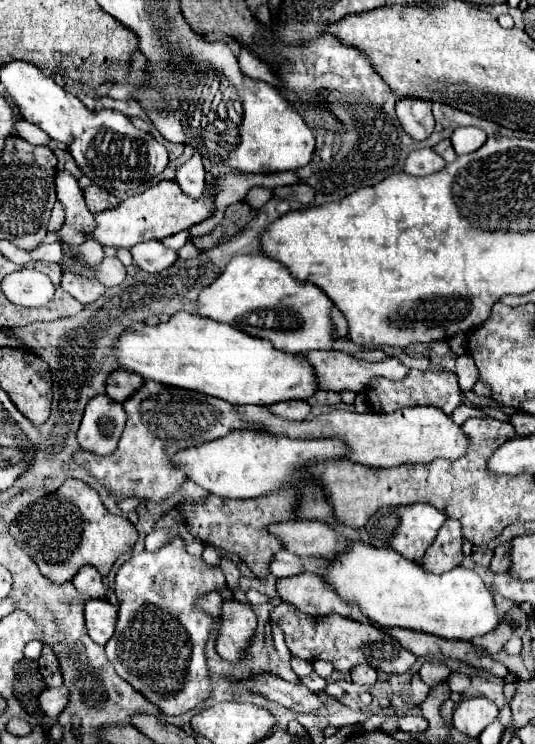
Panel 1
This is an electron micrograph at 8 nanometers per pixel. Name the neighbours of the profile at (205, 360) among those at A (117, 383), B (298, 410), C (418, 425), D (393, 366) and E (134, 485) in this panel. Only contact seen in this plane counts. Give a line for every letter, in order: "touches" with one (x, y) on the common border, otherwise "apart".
A: touches (132, 371)
B: touches (287, 400)
C: touches (253, 404)
D: touches (312, 369)
E: touches (192, 390)

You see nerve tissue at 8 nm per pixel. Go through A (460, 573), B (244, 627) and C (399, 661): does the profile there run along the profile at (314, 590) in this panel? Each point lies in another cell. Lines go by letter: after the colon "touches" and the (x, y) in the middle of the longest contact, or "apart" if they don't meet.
A: touches (345, 602)
B: apart
C: touches (324, 614)

